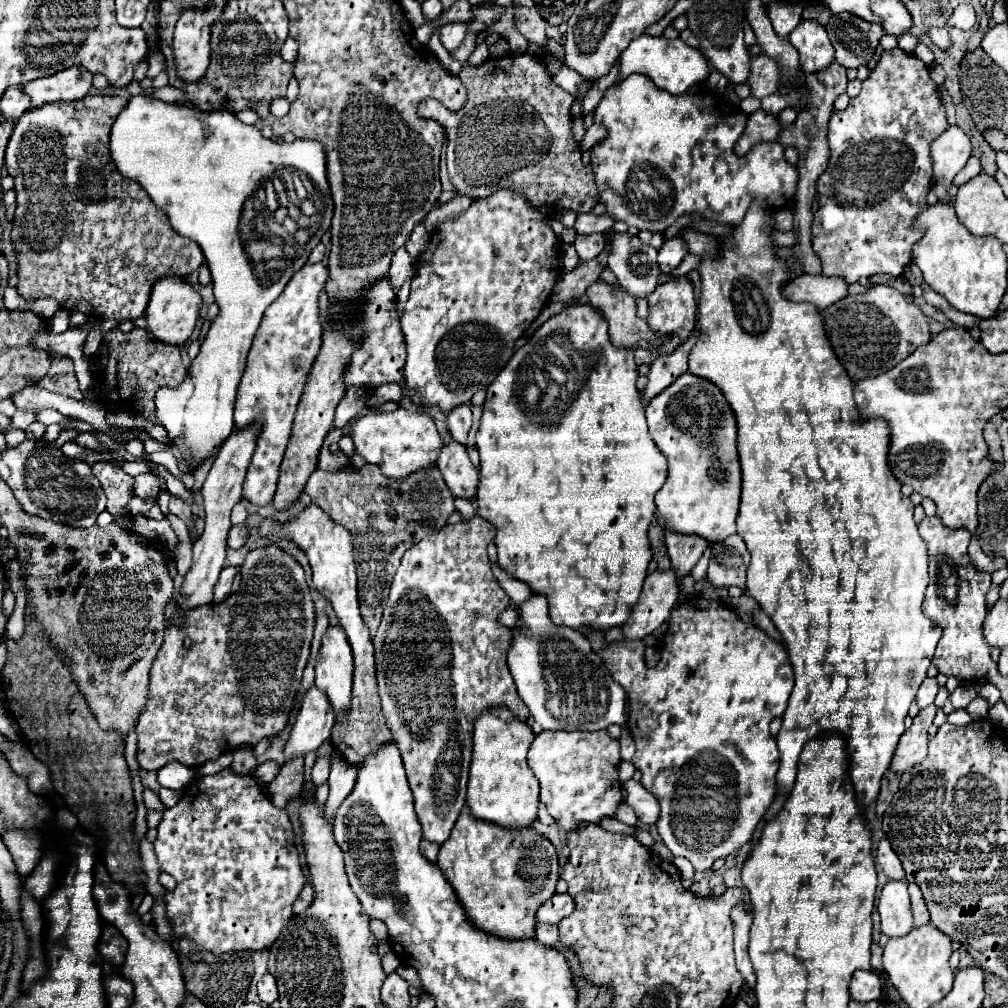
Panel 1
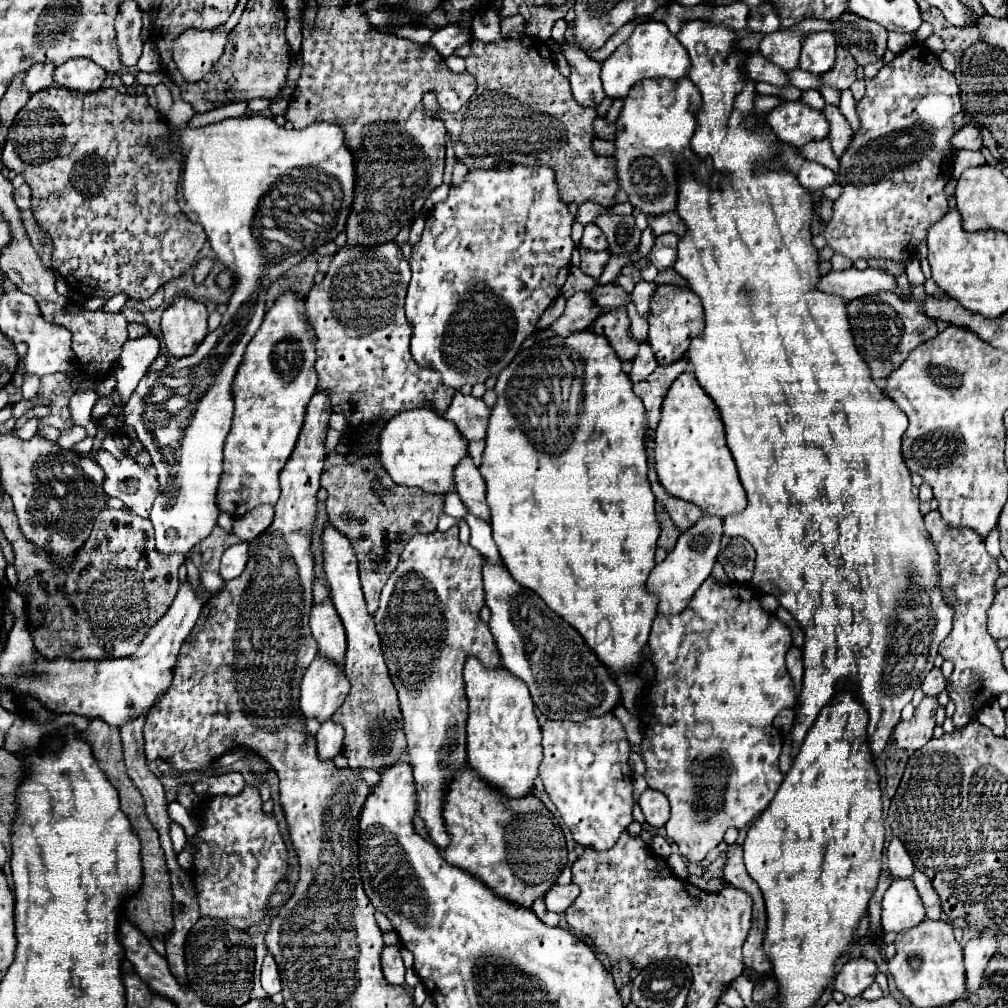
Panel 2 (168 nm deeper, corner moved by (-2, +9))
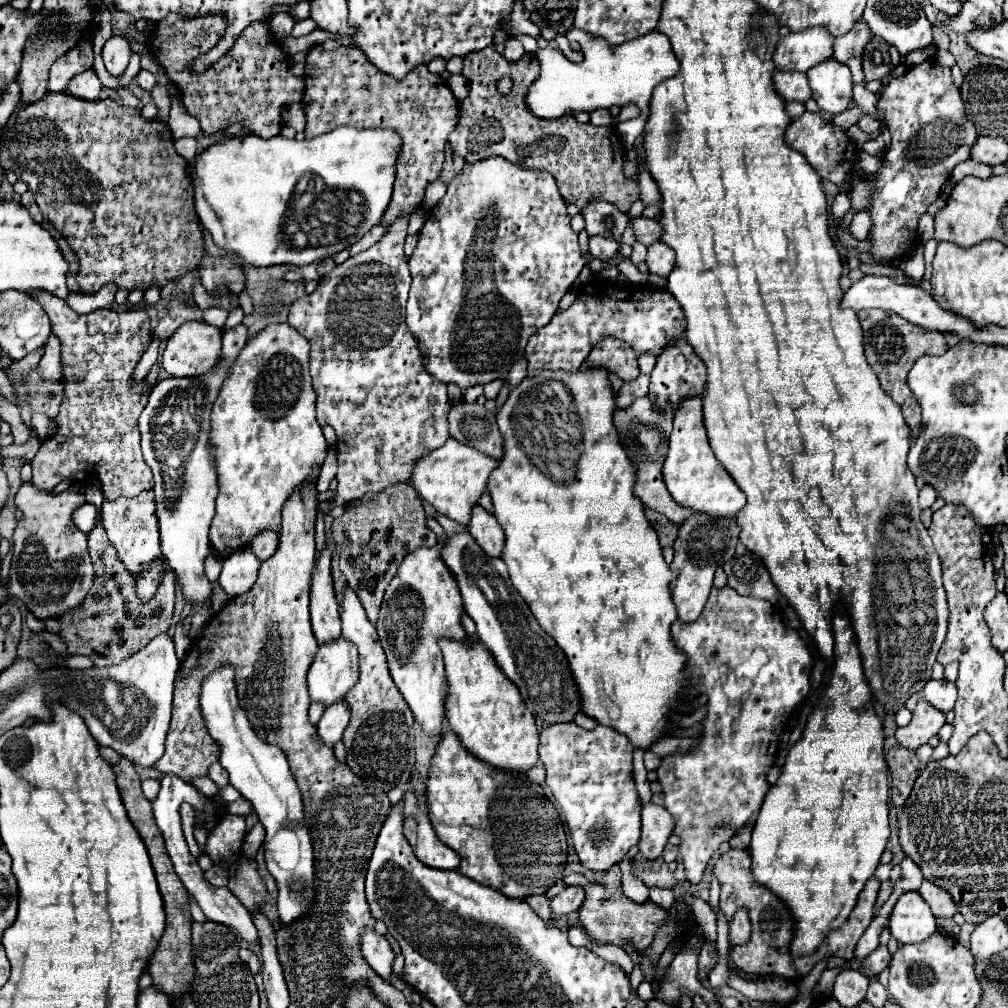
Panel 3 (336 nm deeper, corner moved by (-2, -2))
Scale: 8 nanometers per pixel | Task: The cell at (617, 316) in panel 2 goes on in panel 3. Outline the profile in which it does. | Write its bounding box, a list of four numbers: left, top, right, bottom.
[584,338,638,382]

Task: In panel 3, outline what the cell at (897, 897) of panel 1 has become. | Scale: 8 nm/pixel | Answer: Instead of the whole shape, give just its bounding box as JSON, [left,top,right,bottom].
[888,892,938,944]

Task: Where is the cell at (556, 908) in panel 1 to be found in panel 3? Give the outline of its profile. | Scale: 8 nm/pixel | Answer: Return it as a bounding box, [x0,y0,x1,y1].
[550,886,584,916]

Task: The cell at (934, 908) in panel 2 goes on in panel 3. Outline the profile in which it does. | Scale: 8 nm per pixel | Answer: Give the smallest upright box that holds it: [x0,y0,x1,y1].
[918,880,958,918]

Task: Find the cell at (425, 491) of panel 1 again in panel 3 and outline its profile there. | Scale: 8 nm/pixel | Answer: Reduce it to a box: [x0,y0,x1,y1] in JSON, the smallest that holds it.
[332,482,438,624]

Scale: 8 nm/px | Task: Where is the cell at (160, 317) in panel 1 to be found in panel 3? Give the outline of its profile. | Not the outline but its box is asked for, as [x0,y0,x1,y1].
[162,322,222,378]

